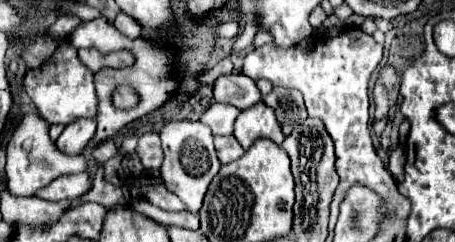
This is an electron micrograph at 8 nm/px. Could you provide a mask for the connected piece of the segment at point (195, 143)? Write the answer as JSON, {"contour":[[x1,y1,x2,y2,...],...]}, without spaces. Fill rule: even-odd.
{"contour":[[170,121,162,127,160,139,164,149,164,163,160,171,164,177,166,189,172,189,172,193,176,193,184,201,190,213,198,213,212,177,220,169,220,161,214,151,210,129,200,121]]}

